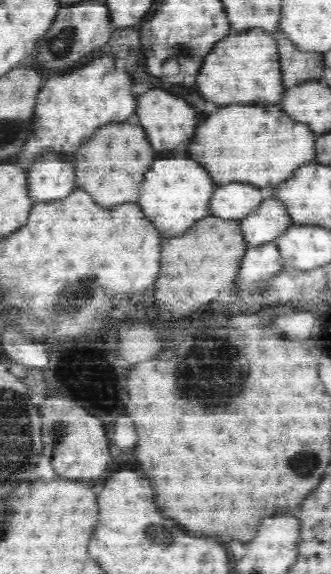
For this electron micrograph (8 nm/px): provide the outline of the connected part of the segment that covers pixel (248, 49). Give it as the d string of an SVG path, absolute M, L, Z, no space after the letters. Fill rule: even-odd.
M259 28L235 33L219 41L205 57L196 81L201 97L217 105L273 105L283 99L287 90L283 89L283 80L279 73L277 43L269 32Z

